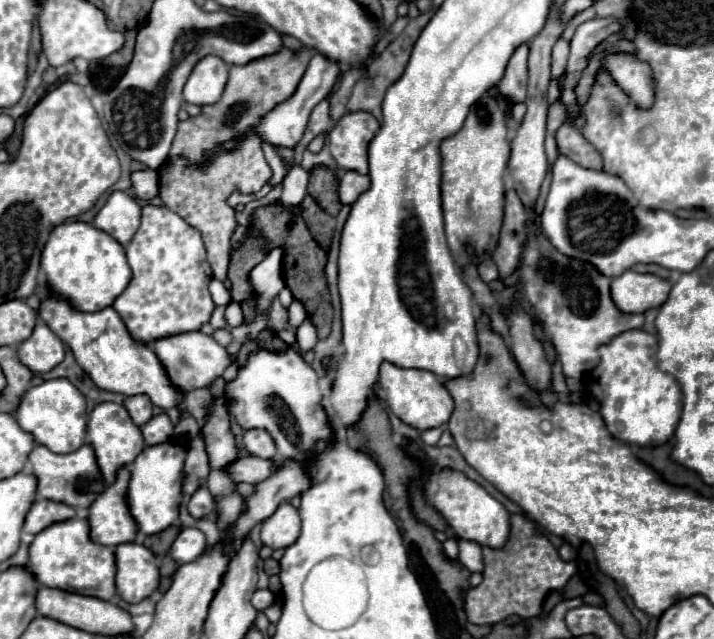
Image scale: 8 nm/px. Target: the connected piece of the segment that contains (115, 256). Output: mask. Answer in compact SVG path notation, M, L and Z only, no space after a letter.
M66 221L50 233L40 267L54 295L66 297L72 307L80 311L100 311L110 307L132 279L124 247L108 233L84 221Z

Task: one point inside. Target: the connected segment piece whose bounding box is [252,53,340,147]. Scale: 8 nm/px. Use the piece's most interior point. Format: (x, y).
(283, 126)

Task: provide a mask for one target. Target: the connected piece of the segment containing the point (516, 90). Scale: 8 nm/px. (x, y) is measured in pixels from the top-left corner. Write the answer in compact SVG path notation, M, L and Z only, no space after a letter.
M520 45L508 61L506 73L498 83L498 91L512 103L526 99L526 81L528 81L528 45Z

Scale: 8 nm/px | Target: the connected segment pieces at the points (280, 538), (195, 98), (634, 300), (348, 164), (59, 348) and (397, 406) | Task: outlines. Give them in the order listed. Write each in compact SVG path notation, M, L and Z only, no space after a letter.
M288 501L280 503L278 509L262 523L260 539L270 549L286 549L300 535L298 509Z
M220 57L200 59L184 85L184 99L198 107L216 103L222 97L228 79L228 69L230 67L224 65Z
M626 271L612 279L610 285L612 301L622 313L644 313L646 309L660 307L668 299L670 289L670 281L636 271Z
M356 111L342 115L328 133L330 151L336 163L344 169L368 173L368 143L376 135L380 123L372 113Z
M42 321L34 327L30 339L18 347L20 361L34 373L48 373L64 359L64 353L66 345Z
M384 361L380 365L375 393L384 400L396 417L400 417L406 425L420 429L420 431L444 425L454 411L452 395L444 387L442 379L436 377L432 371L402 369L402 367L396 367L396 365Z

